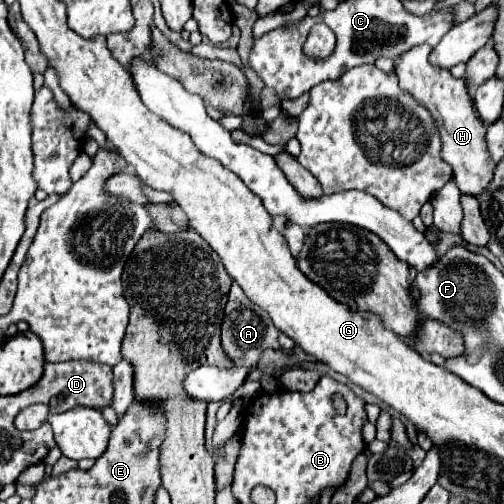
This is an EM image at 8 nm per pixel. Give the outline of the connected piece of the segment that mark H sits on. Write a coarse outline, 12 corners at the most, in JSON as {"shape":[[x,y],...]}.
{"shape":[[429,45],[395,63],[431,113],[441,157],[477,197],[495,165],[465,81],[431,67]]}

